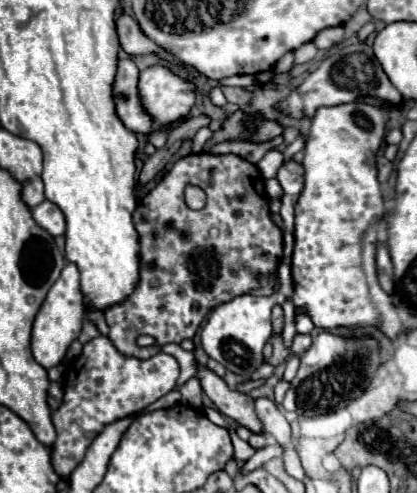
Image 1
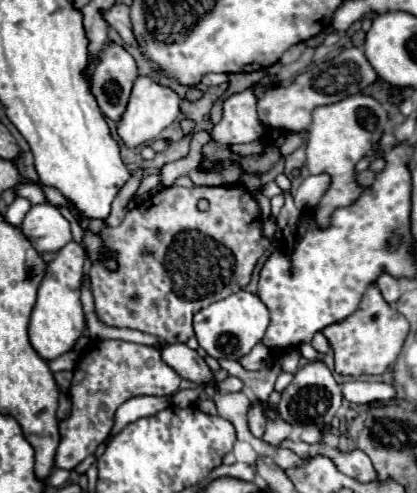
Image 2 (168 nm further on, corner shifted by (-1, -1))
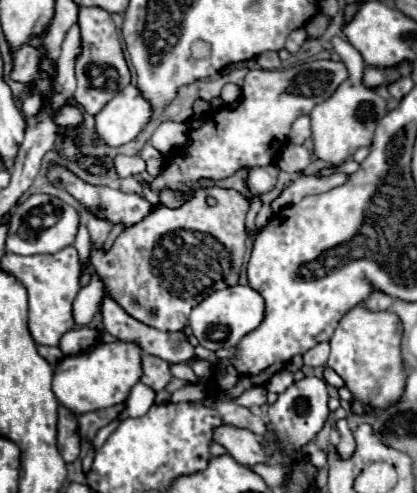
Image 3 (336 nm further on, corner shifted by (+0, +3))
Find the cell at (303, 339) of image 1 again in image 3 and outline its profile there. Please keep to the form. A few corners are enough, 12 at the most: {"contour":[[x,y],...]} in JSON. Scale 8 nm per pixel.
{"contour":[[321,342],[303,354],[307,366],[325,366],[329,342]]}

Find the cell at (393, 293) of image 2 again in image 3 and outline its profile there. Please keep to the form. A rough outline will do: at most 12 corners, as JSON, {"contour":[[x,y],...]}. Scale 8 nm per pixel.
{"contour":[[371,292],[365,308],[381,312],[391,306],[389,296]]}

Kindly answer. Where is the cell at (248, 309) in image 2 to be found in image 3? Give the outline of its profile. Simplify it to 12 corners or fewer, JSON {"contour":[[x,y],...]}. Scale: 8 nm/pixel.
{"contour":[[227,286],[199,302],[189,326],[207,350],[233,348],[263,320],[263,298]]}

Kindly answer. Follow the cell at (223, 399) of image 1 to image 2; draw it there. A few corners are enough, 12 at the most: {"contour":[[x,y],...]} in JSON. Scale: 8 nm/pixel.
{"contour":[[166,344],[164,362],[196,384],[216,380],[204,358],[186,344]]}

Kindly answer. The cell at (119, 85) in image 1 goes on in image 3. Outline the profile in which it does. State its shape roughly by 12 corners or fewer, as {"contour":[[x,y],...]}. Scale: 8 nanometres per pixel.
{"contour":[[79,6],[73,102],[97,114],[129,84],[115,22]]}

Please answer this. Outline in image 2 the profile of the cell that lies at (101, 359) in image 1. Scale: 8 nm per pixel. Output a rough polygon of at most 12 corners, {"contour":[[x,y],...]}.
{"contour":[[98,340],[73,371],[56,468],[106,440],[118,406],[172,396],[160,350]]}

